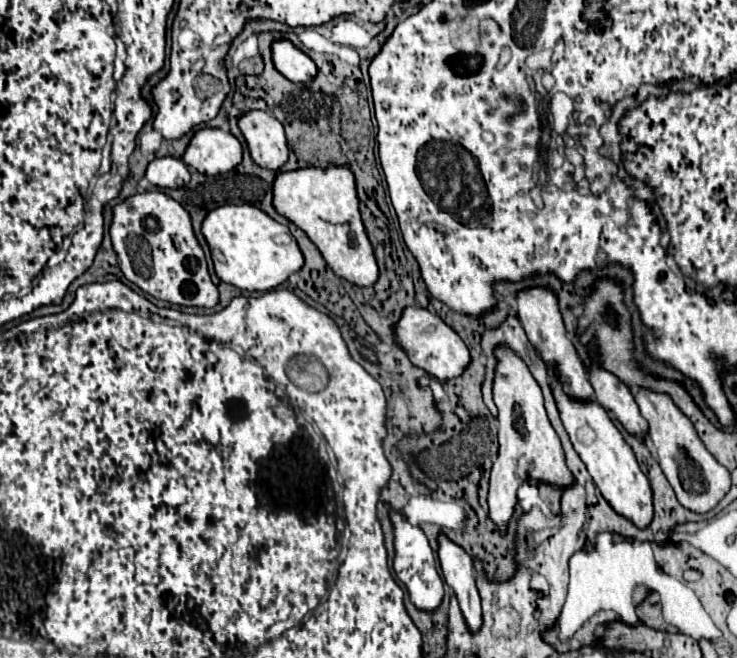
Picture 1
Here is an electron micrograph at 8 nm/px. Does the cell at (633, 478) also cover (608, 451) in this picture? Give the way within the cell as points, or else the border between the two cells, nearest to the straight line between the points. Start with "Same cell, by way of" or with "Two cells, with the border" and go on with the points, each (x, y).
Same cell, by way of (620, 471)

